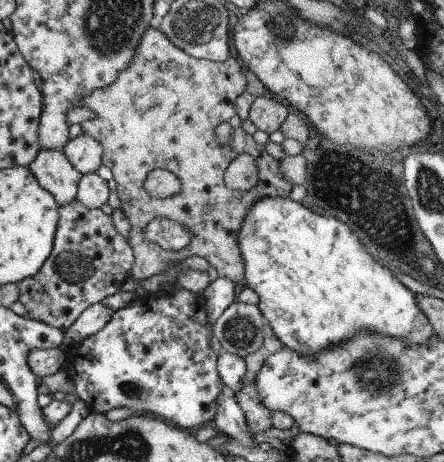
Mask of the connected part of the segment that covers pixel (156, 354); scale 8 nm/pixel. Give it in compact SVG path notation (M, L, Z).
M174 285L167 291L137 297L123 308L113 311L108 323L100 331L86 337L79 345L76 345L76 349L72 347L72 358L69 357L69 359L72 360L72 369L74 369L74 377L72 377L74 393L79 399L82 399L90 412L99 413L103 416L111 409L125 407L132 411L134 415L150 414L156 416L162 422L185 430L194 426L200 428L205 422L212 421L216 413L216 399L220 397L223 382L218 375L218 371L216 371L217 354L208 347L208 339L212 339L213 333L211 332L210 323L208 323L208 311L204 309L203 303L202 294L195 294L188 291L188 289L182 289L182 287Z

